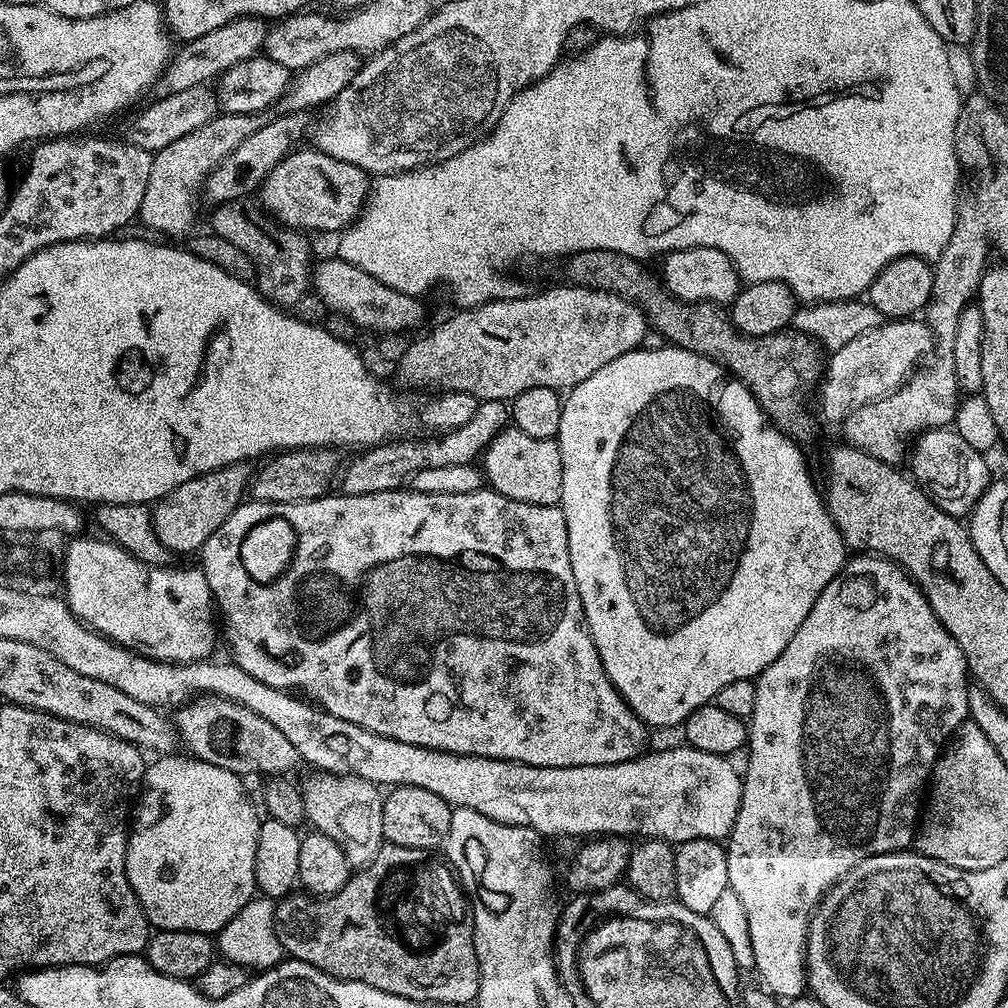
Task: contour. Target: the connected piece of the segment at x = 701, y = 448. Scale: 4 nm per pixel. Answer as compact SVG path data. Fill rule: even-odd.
M675 346L648 347L635 348L633 352L627 352L618 358L614 358L614 362L606 362L606 366L602 366L602 370L598 370L595 374L590 374L590 378L586 378L586 382L578 382L578 386L571 388L567 395L563 397L562 422L558 422L558 434L555 440L560 443L560 449L562 450L562 498L558 506L564 512L566 518L568 545L570 546L570 566L574 570L574 582L578 586L578 598L582 598L584 620L588 623L588 633L594 638L598 658L602 658L602 666L606 670L610 682L619 690L622 698L630 706L630 710L634 710L638 719L649 729L655 730L655 728L672 728L675 724L676 727L683 725L685 718L694 714L694 710L698 710L703 704L713 703L718 690L722 690L722 686L727 686L729 682L751 680L759 676L762 670L766 670L766 666L770 666L770 662L774 662L774 658L778 658L778 654L782 654L782 650L786 650L790 638L794 638L798 626L802 626L802 622L806 622L814 602L818 602L818 594L822 594L822 590L826 590L828 583L834 577L840 575L845 563L842 559L840 560L840 548L842 549L840 531L836 529L830 518L821 489L818 484L812 481L812 476L808 473L808 464L804 461L799 446L790 437L783 436L782 433L775 432L772 429L773 421L766 418L764 409L760 407L756 397L753 396L748 387L737 380L735 376L729 374L723 364L711 360L709 356L703 356L697 352Z

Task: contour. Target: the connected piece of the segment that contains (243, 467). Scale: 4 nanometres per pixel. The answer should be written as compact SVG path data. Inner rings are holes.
M241 462L219 468L213 472L202 474L198 478L190 478L190 482L182 482L170 494L155 501L151 509L152 525L158 534L162 546L166 546L171 553L192 552L203 549L204 544L234 514L234 510L245 499L246 489L250 484L249 465Z

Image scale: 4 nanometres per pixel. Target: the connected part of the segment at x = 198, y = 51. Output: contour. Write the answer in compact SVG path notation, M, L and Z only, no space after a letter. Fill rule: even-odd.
M243 16L238 20L226 22L226 26L218 26L218 30L210 30L210 34L202 34L202 38L187 41L181 47L184 49L181 52L179 49L169 59L164 73L156 79L155 95L169 96L178 94L178 90L211 85L213 81L223 76L230 66L236 66L238 62L246 62L250 58L261 55L269 29L269 25L259 16Z

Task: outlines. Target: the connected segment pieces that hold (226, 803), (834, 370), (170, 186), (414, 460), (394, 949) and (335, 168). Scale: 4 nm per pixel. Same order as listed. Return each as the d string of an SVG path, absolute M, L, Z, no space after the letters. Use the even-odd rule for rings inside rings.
M164 754L147 765L144 769L144 779L138 789L138 799L134 804L134 815L130 820L130 831L128 833L128 849L126 850L126 878L130 878L130 886L138 898L140 905L148 913L148 923L156 930L190 930L191 932L206 932L219 934L250 902L253 896L257 895L258 889L254 878L254 862L258 850L258 830L260 829L261 817L256 816L256 808L244 789L245 781L237 776L235 772L226 770L222 766L214 766L205 760L198 760L191 754Z
M889 319L827 357L818 396L820 392L820 412L830 423L839 425L863 404L873 404L907 384L909 376L921 367L920 359L934 348L934 337L927 323L919 324L916 320Z
M357 53L326 54L326 58L318 58L318 62L299 69L291 79L286 94L273 108L250 114L219 113L210 122L164 146L152 158L149 181L138 213L141 222L143 220L148 227L170 236L188 233L196 222L197 206L205 179L217 165L250 138L251 134L256 134L263 126L276 120L277 116L310 112L314 106L331 103L342 90L348 88L361 67L362 60Z
M481 400L474 410L474 418L457 428L424 436L421 440L399 439L385 442L359 453L352 465L345 467L338 476L339 491L346 496L361 496L375 492L394 492L405 487L418 470L430 470L430 466L462 466L479 461L490 442L510 424L510 408L502 400Z
M384 843L378 850L378 854L364 868L359 869L352 874L346 884L332 896L321 896L317 898L314 895L289 894L279 901L276 905L276 937L285 953L293 960L301 960L318 970L322 970L331 976L337 976L340 980L353 980L362 982L366 986L374 986L374 990L386 990L386 994L398 994L402 998L411 1000L427 1000L429 1005L436 1004L469 1004L475 1001L480 985L480 967L476 957L476 947L472 937L471 919L451 920L446 916L440 907L431 904L428 896L428 882L448 882L454 878L454 872L451 867L439 855L433 854L429 850L418 850L417 848L407 848L406 846L394 846Z
M315 147L303 148L289 152L286 159L278 162L278 166L274 166L274 170L270 170L267 178L260 183L259 203L273 220L283 224L285 228L307 230L309 233L343 233L344 229L351 228L360 219L360 213L364 210L370 191L369 173L363 172L358 166L350 166L350 162L330 158L324 152L316 151Z

